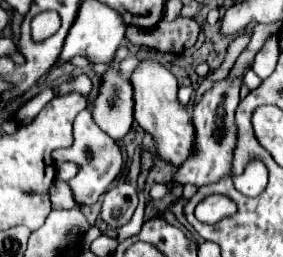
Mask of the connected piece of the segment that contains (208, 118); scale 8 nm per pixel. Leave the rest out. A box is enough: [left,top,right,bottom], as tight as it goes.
[149,77,242,199]

